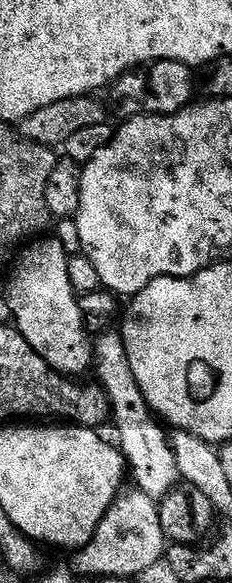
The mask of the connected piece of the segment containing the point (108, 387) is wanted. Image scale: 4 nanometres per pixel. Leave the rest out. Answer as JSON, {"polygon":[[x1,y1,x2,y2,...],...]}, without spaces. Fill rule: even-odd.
{"polygon":[[111,329,103,331,93,340,94,361,92,364,93,374,96,376,98,386,102,387,110,401,110,413,112,424,118,430,117,446,120,448,122,456,126,459,126,466,132,474,132,479,136,482,137,490,148,493,155,501,161,501,169,491,179,486,180,476,174,450,170,444,170,435,162,429,163,424,159,422,153,411,150,410,148,401,138,385,136,385,136,373,132,373,132,364,128,361,128,349,124,349,124,341,117,330]]}

